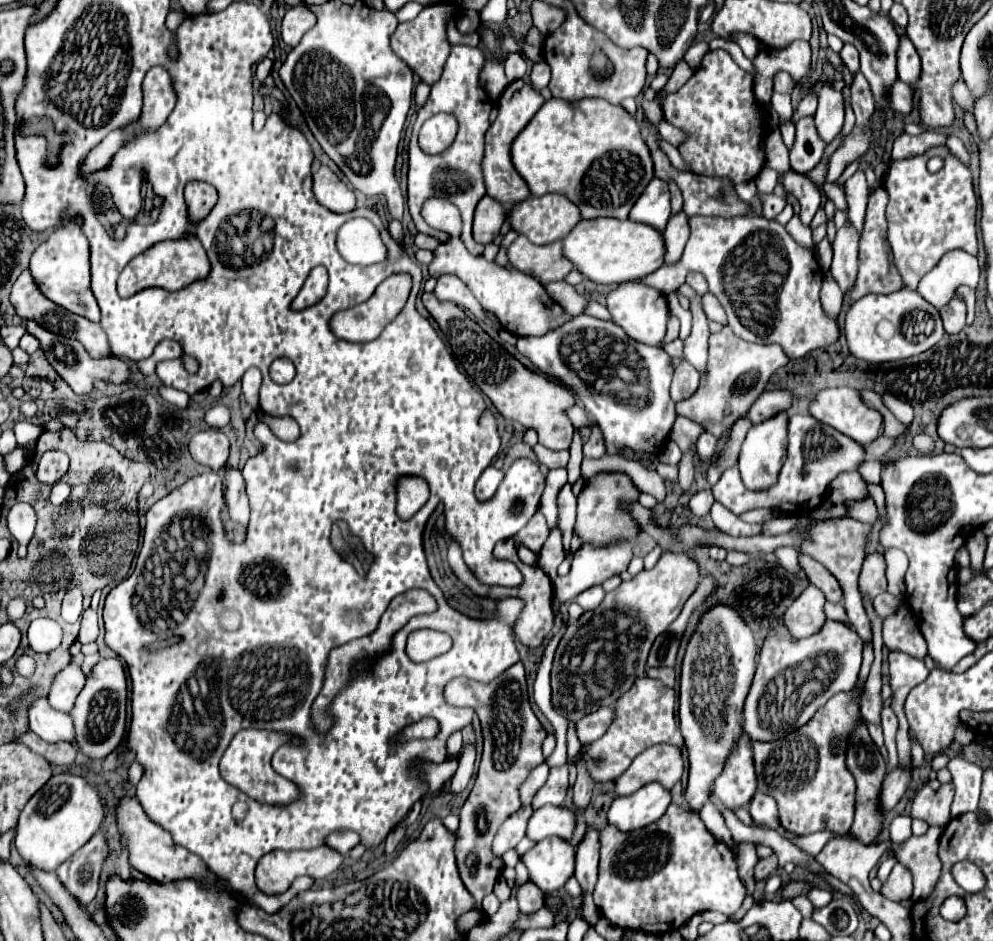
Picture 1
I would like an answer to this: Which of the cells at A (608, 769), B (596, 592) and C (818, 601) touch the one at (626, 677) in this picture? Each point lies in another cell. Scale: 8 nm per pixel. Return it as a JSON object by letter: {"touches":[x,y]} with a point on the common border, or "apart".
{"A":{"touches":[627,690]},"B":{"touches":[598,605]},"C":"apart"}

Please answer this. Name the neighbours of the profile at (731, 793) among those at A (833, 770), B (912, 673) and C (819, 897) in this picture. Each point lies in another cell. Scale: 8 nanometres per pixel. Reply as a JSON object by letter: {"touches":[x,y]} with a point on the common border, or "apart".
{"A":{"touches":[754,766]},"B":"apart","C":"apart"}

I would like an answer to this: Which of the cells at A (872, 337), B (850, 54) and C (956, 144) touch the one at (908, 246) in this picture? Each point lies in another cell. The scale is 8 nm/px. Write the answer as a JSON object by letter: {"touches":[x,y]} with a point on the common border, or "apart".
{"A":{"touches":[909,289]},"B":"apart","C":{"touches":[954,157]}}

